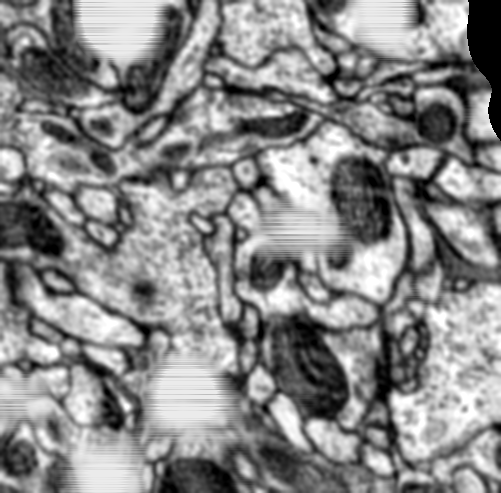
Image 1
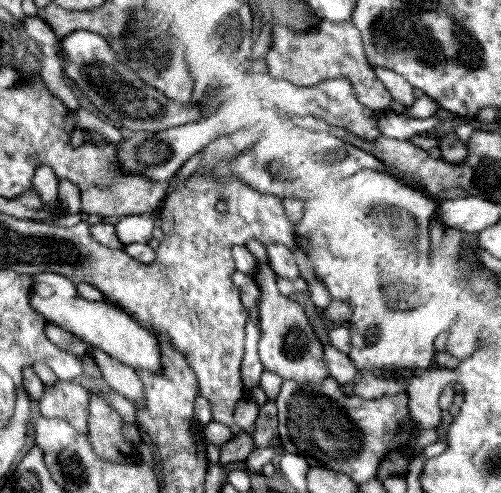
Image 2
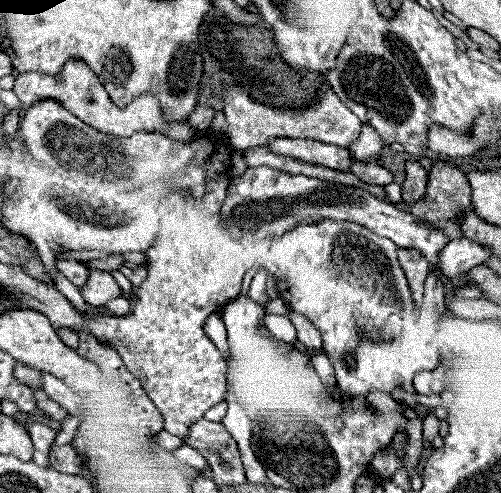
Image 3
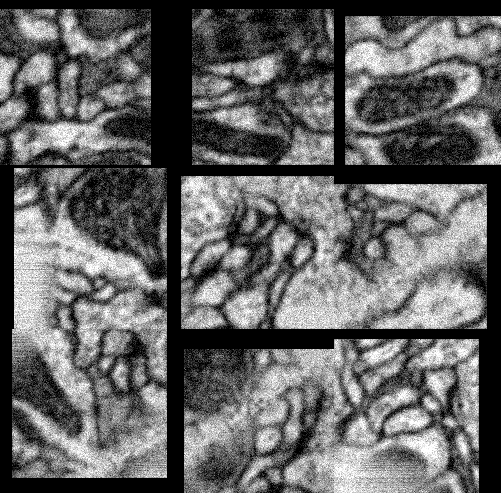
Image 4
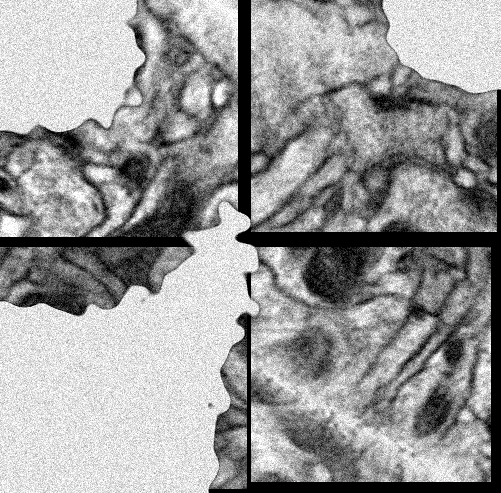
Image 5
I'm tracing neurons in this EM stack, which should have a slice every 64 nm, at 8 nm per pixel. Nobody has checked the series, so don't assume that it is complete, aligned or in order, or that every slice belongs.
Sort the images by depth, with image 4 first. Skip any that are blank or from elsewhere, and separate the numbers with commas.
4, 3, 5, 2, 1

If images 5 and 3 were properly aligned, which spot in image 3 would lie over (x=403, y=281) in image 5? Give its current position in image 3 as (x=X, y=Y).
(x=376, y=141)

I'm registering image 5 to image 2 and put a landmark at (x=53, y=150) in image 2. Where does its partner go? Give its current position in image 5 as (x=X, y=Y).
(x=78, y=157)

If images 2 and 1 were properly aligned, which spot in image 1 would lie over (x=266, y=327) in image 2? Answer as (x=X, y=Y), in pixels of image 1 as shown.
(x=235, y=270)

